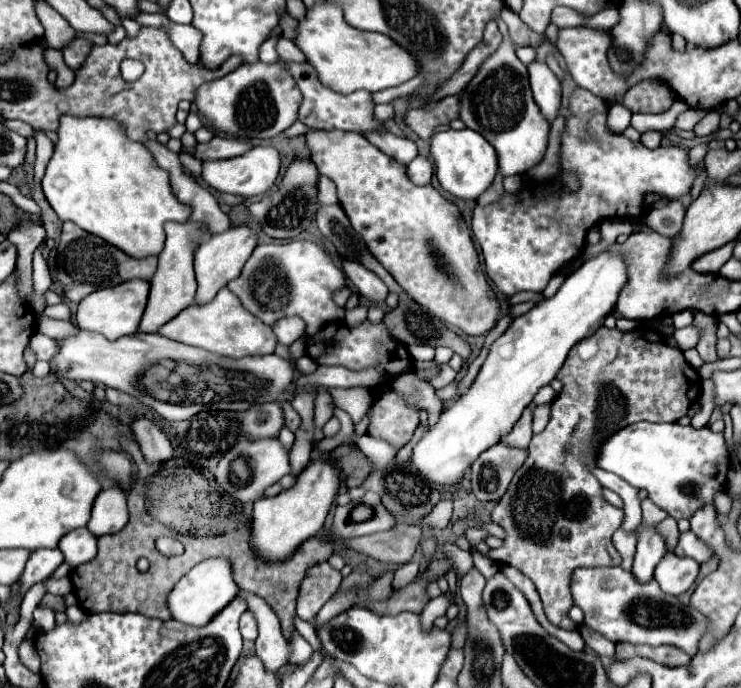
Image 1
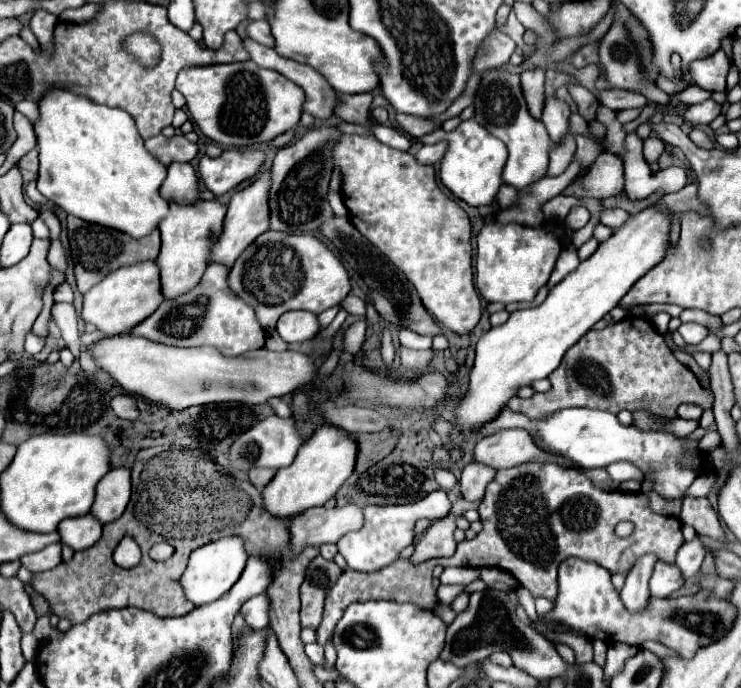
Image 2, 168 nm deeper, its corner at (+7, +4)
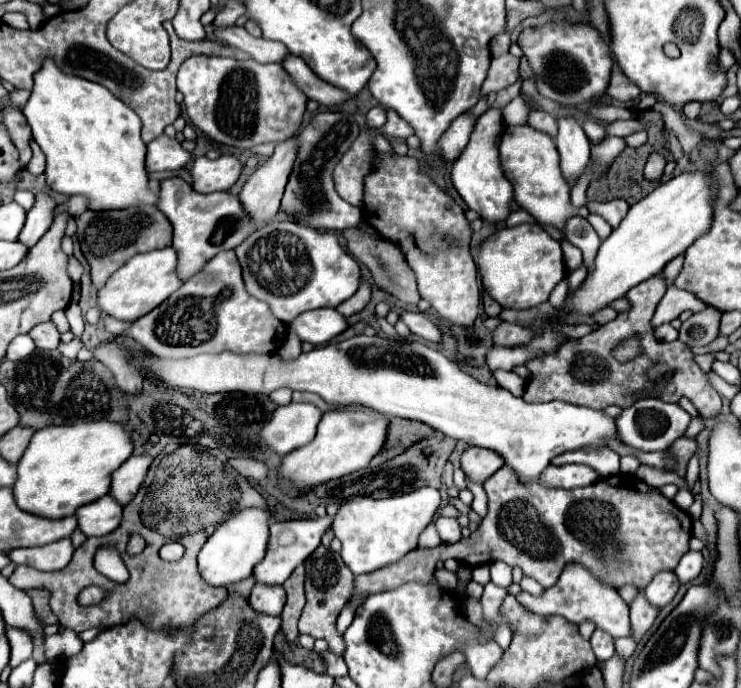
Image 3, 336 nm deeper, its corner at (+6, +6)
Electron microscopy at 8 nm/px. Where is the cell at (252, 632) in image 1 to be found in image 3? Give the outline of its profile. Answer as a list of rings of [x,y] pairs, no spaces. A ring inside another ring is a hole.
[[[255,583],[251,595],[249,595],[249,605],[267,615],[279,615],[285,605],[285,589],[283,585],[265,585],[265,583]]]

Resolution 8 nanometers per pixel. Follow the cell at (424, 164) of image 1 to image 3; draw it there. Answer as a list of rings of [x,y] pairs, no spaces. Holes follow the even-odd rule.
[[[463,113],[463,115],[459,115],[459,117],[451,123],[451,127],[449,127],[449,129],[445,131],[445,135],[441,137],[439,149],[441,149],[443,157],[445,157],[449,163],[453,163],[453,161],[461,155],[461,151],[465,149],[465,145],[469,143],[469,137],[471,137],[471,133],[473,133],[475,123],[477,123],[477,115]]]

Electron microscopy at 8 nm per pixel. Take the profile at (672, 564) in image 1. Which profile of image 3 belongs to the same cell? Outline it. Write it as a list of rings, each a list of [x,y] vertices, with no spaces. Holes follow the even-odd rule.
[[[661,571],[653,577],[653,581],[643,589],[645,599],[655,605],[655,607],[665,607],[667,603],[671,603],[671,599],[675,597],[679,589],[679,581],[673,575],[673,571]]]

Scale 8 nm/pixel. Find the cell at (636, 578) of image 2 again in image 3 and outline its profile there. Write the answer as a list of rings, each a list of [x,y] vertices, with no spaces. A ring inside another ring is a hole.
[[[639,591],[637,599],[631,603],[631,639],[635,639],[639,643],[645,637],[645,633],[653,627],[657,613],[659,613],[659,609],[649,605],[645,601],[643,593]]]

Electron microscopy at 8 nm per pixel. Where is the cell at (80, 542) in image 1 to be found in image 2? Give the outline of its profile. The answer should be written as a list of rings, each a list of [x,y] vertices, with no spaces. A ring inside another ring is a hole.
[[[90,513],[82,517],[64,519],[58,525],[60,543],[68,545],[72,551],[84,551],[92,547],[100,539],[100,533],[102,533],[102,525],[96,523],[96,519]]]

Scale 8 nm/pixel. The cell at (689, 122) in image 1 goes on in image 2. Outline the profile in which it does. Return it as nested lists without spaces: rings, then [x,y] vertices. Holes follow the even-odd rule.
[[[708,99],[704,103],[698,103],[698,105],[690,105],[682,113],[684,121],[688,121],[692,125],[708,125],[718,115],[720,115],[720,105],[714,103],[712,99]]]

